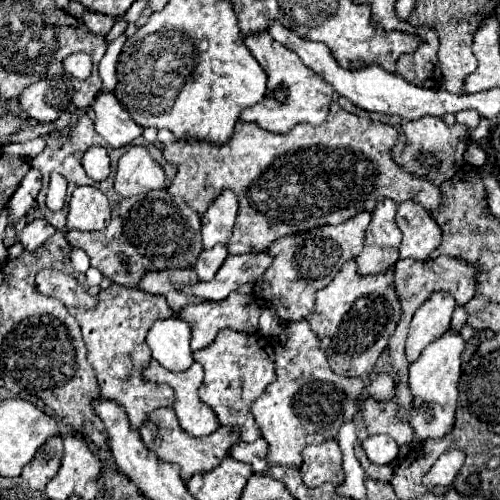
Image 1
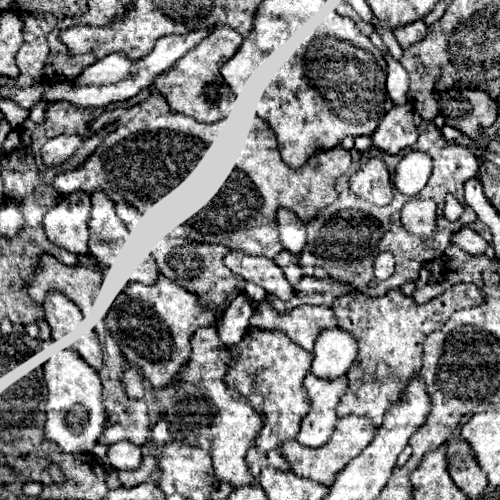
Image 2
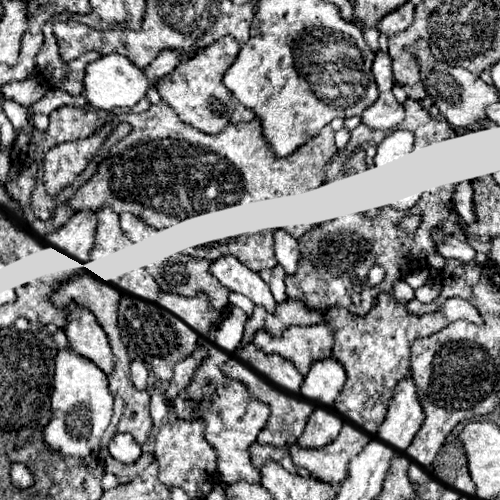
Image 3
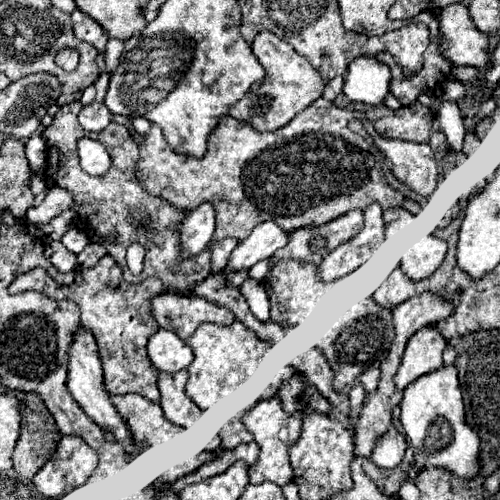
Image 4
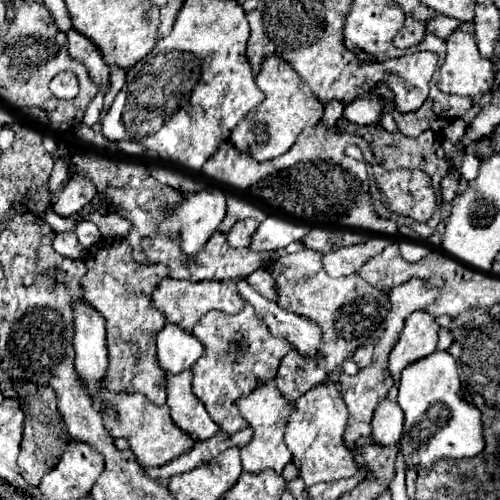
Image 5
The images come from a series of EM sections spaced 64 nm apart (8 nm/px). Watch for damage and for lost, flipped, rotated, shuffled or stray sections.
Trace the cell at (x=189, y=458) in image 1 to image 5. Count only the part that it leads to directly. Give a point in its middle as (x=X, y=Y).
(x=156, y=441)

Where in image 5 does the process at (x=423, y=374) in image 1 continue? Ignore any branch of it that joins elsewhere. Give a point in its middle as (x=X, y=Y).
(x=437, y=424)

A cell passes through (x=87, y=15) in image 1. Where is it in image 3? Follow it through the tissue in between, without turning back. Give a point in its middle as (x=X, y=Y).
(x=395, y=22)

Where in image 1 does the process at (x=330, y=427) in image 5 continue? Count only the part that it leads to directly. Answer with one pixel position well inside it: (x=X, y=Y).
(x=322, y=464)

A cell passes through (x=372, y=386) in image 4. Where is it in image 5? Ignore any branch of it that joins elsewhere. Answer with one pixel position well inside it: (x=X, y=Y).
(x=363, y=357)

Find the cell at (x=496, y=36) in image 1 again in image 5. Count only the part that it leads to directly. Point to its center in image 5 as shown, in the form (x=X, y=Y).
(x=464, y=73)

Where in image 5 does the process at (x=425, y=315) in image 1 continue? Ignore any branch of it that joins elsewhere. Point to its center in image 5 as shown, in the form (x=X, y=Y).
(x=419, y=337)

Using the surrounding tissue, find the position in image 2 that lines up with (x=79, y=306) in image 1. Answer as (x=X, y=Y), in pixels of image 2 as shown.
(x=430, y=315)

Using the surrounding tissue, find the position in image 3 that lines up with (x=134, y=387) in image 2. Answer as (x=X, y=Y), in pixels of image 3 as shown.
(x=136, y=382)

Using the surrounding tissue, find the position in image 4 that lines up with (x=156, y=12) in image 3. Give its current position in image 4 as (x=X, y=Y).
(x=330, y=6)

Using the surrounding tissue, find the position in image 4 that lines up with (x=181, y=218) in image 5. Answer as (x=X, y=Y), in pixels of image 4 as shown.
(x=169, y=236)

